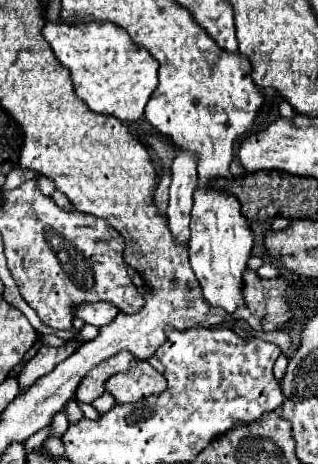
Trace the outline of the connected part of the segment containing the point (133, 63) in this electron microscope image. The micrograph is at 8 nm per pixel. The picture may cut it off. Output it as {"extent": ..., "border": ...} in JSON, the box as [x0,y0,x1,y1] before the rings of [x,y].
{"extent":[42,21,159,123],"border":[[[47,21],[42,34],[51,43],[55,57],[69,69],[73,89],[91,111],[113,115],[123,123],[143,117],[143,109],[157,87],[159,63],[145,51],[137,49],[131,37],[109,21],[105,23],[65,23]]]}

